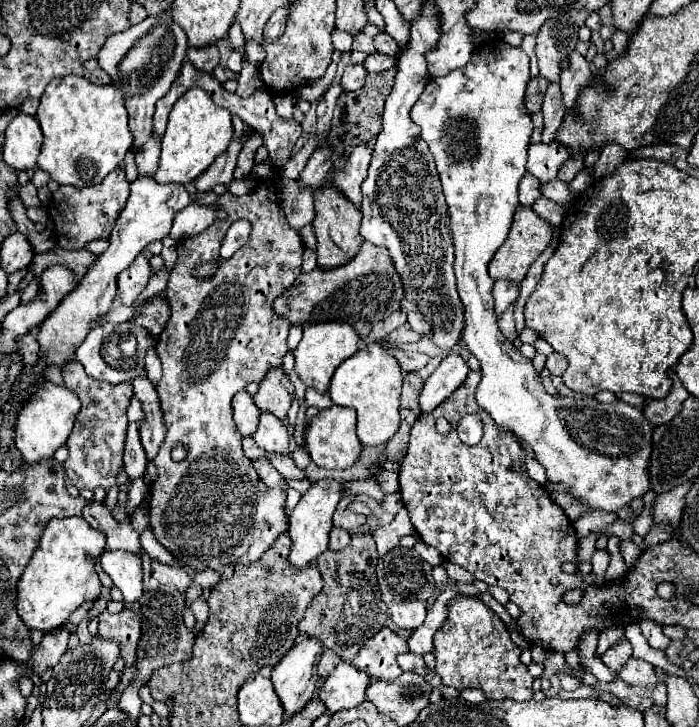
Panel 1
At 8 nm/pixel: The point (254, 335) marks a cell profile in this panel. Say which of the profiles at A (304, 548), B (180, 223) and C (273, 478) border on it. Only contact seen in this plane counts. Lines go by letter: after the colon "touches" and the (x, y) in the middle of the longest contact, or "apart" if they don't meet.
A: touches (288, 522)
B: touches (209, 224)
C: touches (262, 480)

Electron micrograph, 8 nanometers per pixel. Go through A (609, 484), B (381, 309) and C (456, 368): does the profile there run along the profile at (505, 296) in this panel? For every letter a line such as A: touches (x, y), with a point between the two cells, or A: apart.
A: touches (493, 299)
B: apart
C: apart

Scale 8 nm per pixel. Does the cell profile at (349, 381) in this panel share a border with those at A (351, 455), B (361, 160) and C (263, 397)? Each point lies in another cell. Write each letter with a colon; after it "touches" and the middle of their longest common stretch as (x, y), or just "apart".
A: touches (356, 420)
B: apart
C: apart

